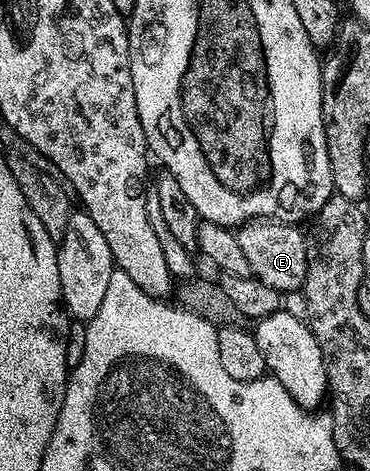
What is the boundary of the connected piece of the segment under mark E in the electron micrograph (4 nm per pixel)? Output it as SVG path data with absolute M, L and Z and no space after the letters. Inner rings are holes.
M249 219L235 228L239 248L246 253L252 266L252 275L281 293L299 292L306 281L306 245L308 240L303 230L294 223L281 223L278 219Z

